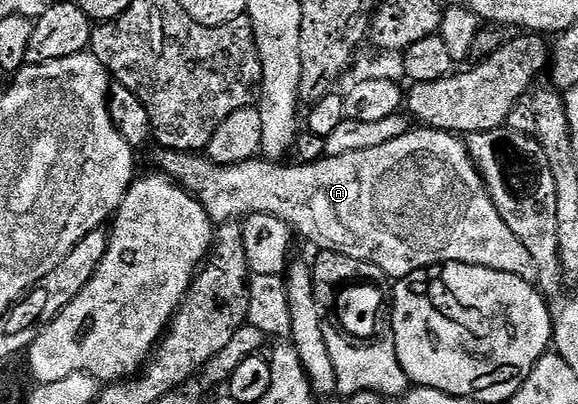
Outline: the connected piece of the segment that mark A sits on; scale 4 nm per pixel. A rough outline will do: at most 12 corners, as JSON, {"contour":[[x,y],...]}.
{"contour":[[421,126],[283,167],[157,150],[213,224],[273,215],[389,280],[535,284],[467,142]]}

